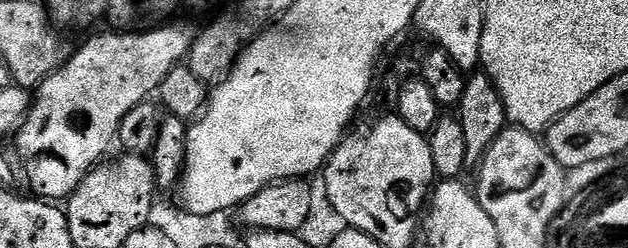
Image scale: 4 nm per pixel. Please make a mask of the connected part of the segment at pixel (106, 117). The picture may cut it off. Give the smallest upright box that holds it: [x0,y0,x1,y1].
[16,25,192,201]

